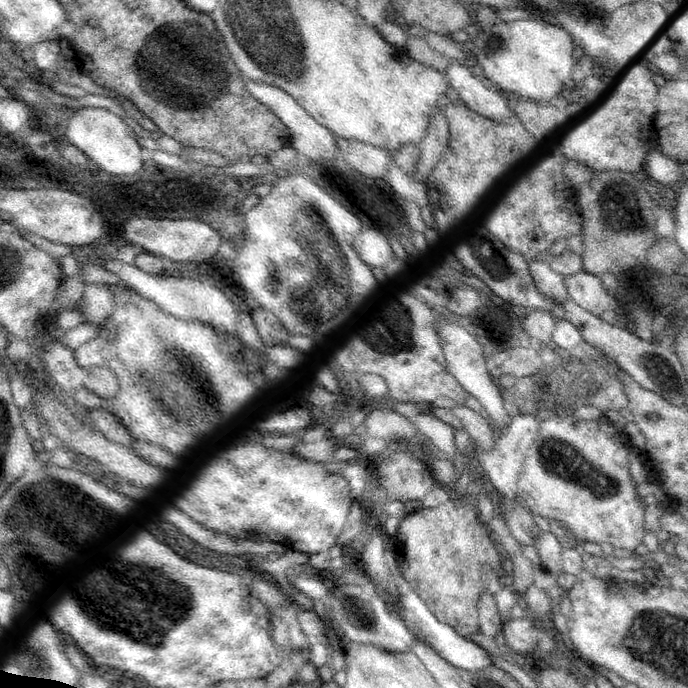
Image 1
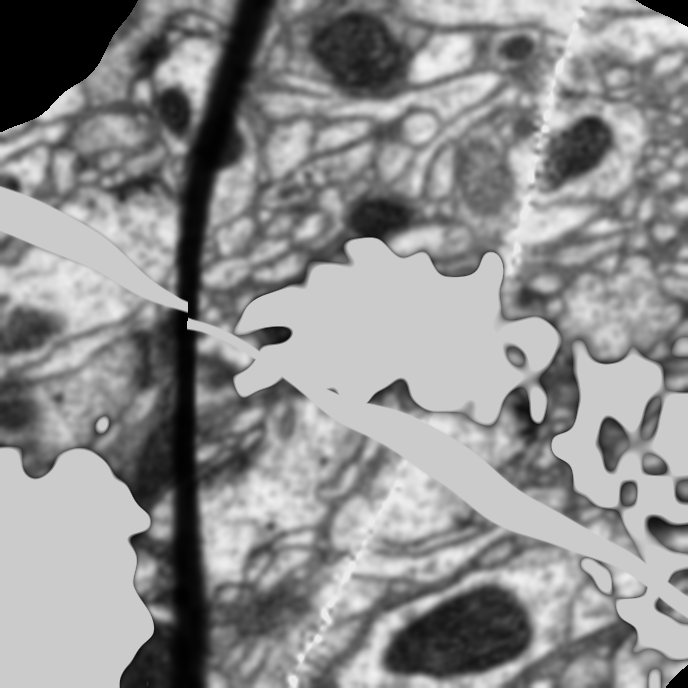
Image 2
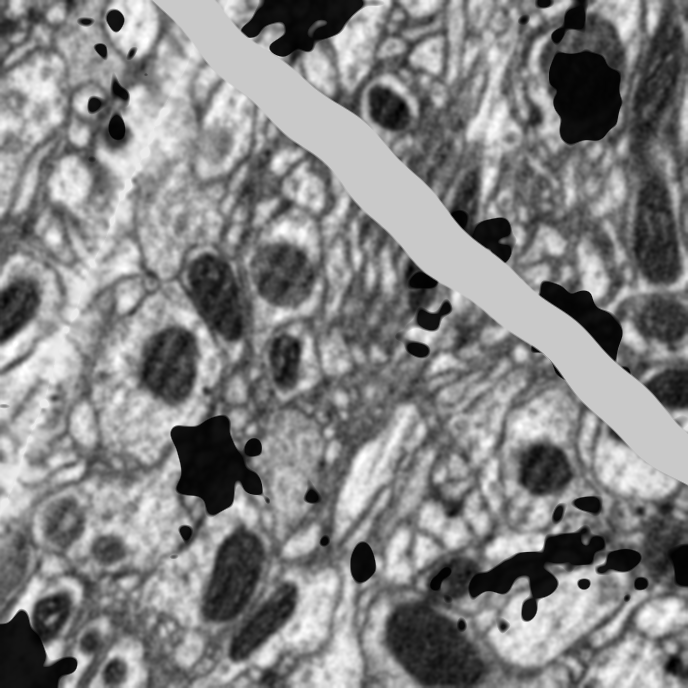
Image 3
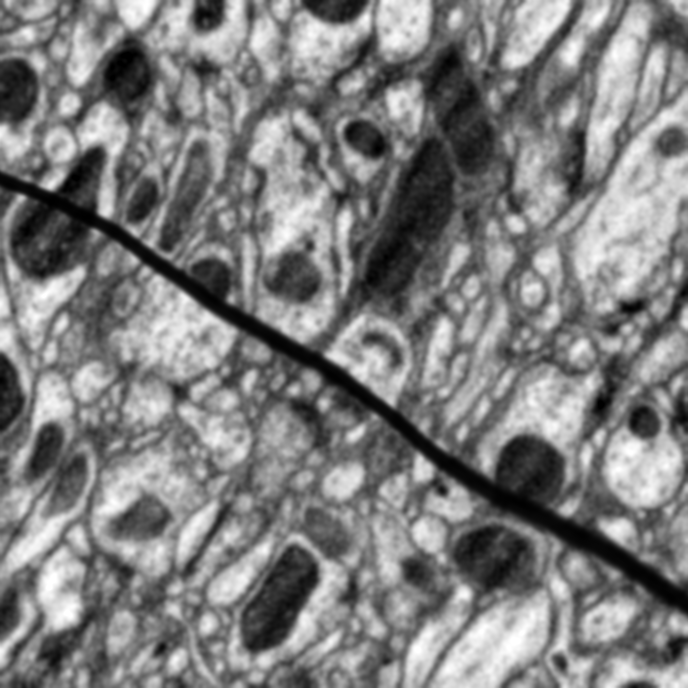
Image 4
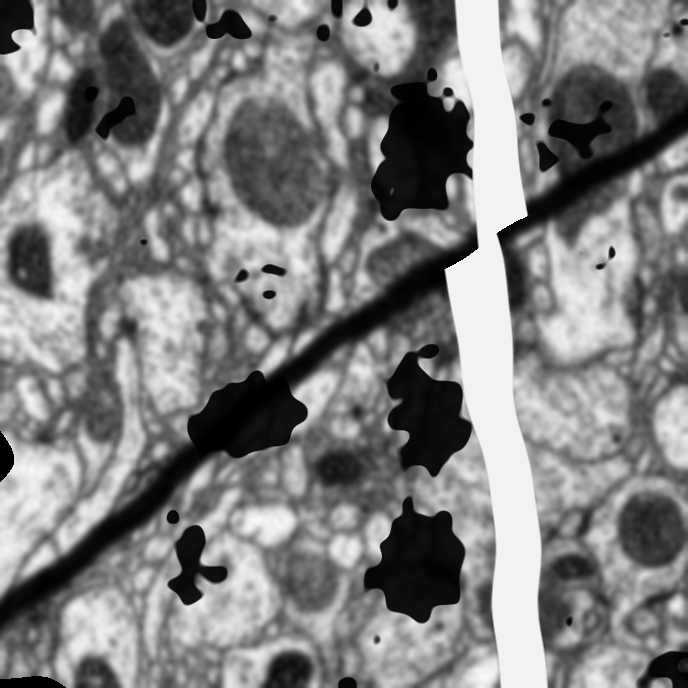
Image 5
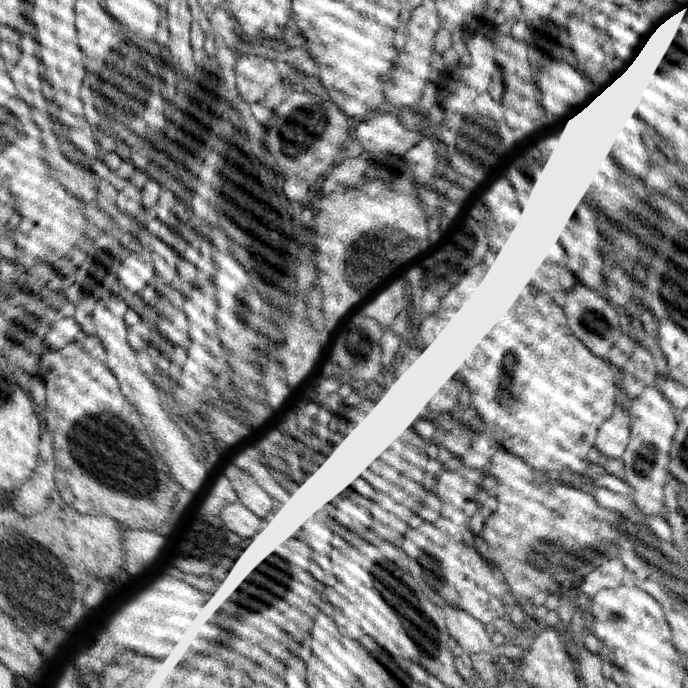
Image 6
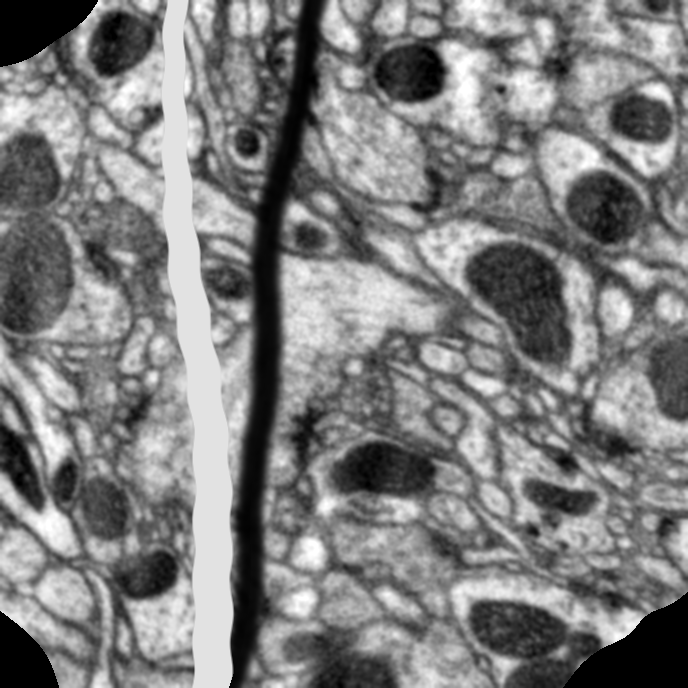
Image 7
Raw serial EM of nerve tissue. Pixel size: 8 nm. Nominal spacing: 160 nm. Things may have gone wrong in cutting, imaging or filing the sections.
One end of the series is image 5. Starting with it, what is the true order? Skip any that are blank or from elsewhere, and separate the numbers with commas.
5, 1, 2, 4, 6, 3, 7

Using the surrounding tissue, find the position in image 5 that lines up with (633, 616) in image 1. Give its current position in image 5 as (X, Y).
(115, 670)

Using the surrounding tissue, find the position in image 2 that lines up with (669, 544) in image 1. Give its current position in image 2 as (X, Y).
(669, 95)

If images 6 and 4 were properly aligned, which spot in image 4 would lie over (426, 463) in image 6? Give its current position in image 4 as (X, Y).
(267, 430)

